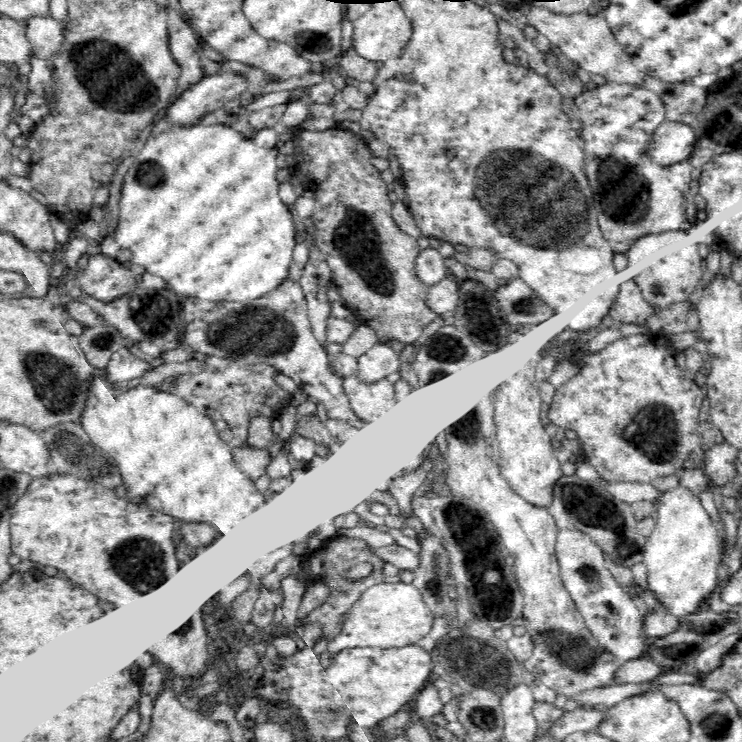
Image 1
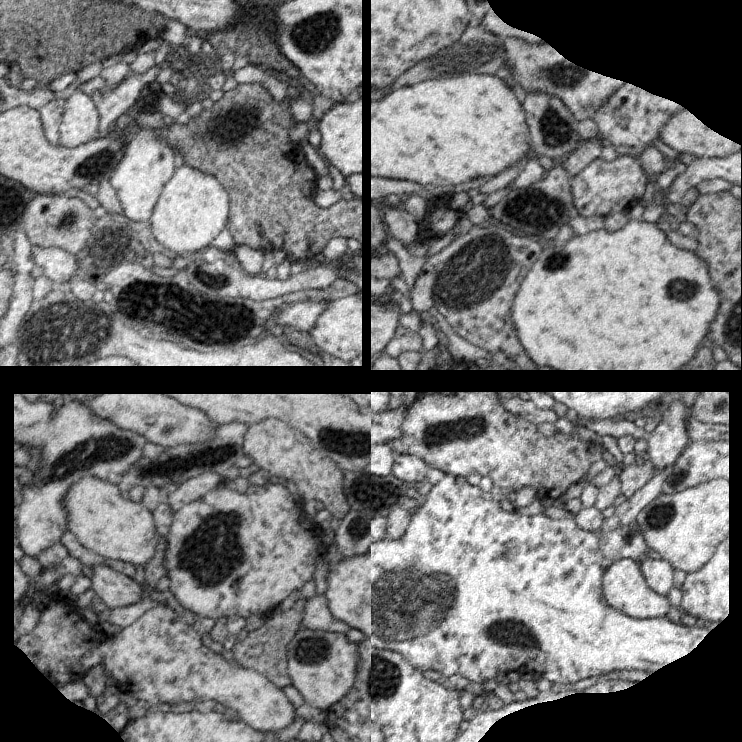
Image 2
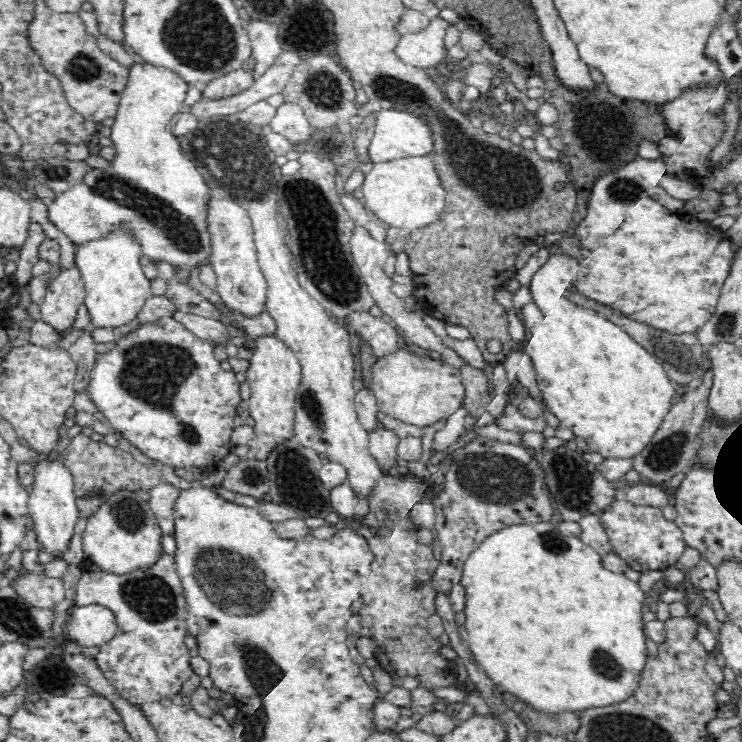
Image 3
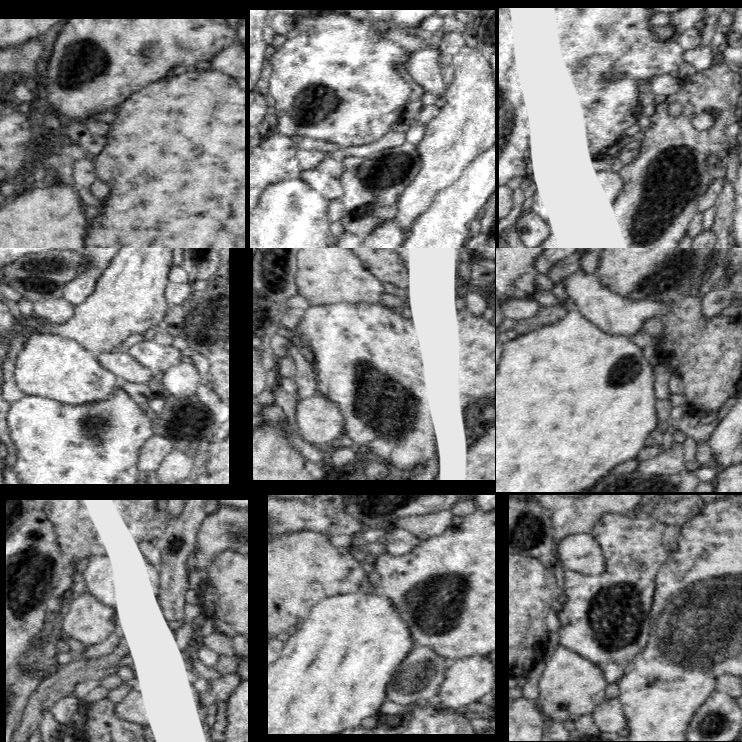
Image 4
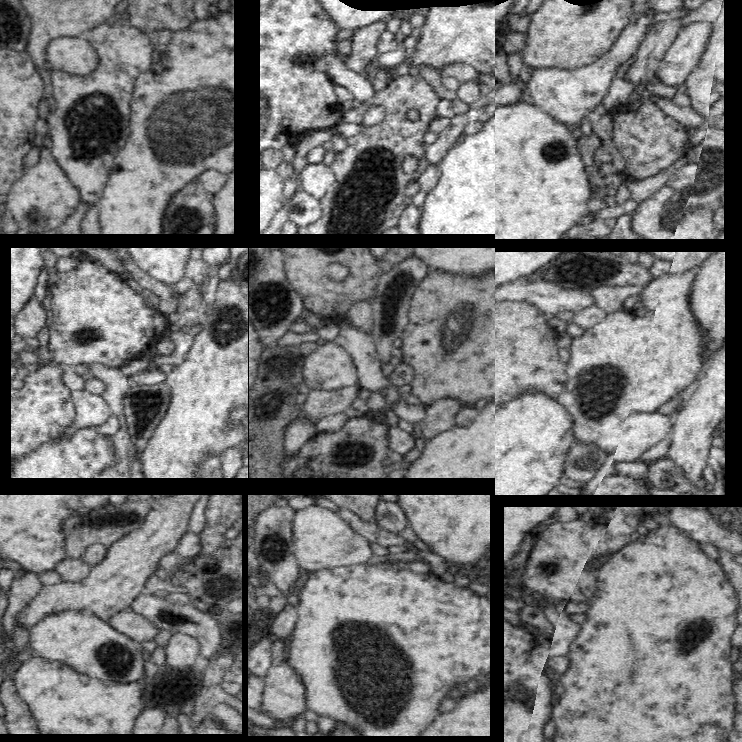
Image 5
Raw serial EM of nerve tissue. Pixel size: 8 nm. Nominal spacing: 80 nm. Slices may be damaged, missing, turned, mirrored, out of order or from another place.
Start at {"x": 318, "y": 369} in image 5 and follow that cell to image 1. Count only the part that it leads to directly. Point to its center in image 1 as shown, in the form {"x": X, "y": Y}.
{"x": 374, "y": 404}

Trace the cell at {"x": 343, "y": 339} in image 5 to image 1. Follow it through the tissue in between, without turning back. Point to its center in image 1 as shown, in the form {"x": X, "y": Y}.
{"x": 380, "y": 362}

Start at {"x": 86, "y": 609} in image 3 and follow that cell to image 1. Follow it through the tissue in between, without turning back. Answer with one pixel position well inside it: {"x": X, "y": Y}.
{"x": 672, "y": 142}

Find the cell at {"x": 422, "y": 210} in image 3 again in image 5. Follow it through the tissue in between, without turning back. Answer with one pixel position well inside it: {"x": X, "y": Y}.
{"x": 321, "y": 540}

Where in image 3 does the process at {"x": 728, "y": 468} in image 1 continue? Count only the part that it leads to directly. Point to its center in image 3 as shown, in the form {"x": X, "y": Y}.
{"x": 66, "y": 293}

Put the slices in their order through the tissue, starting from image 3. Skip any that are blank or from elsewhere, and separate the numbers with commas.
3, 2, 1, 4, 5

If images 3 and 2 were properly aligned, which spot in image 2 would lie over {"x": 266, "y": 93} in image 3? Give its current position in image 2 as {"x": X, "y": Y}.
{"x": 32, "y": 263}

